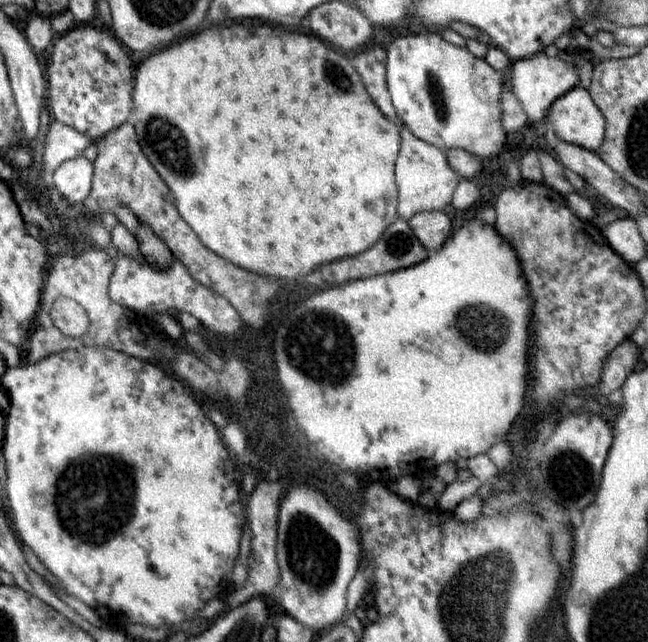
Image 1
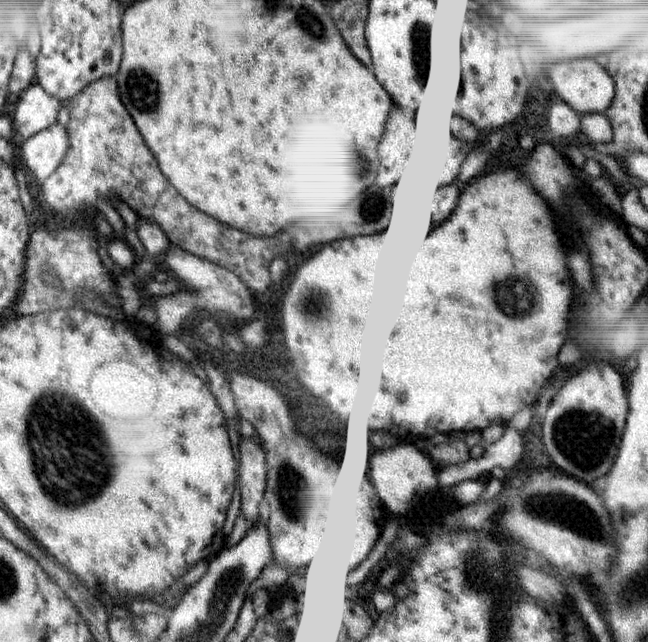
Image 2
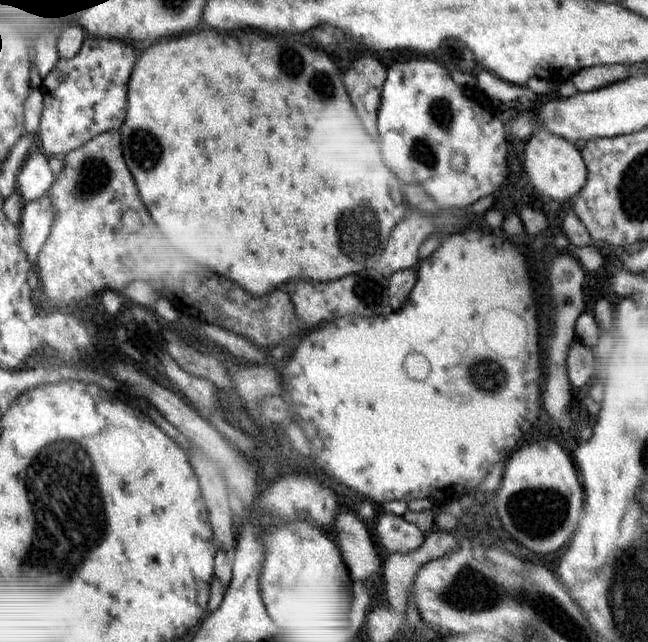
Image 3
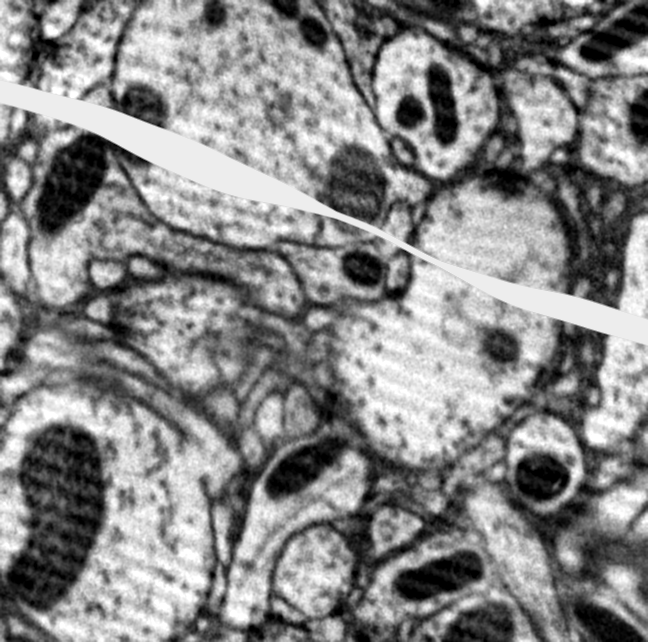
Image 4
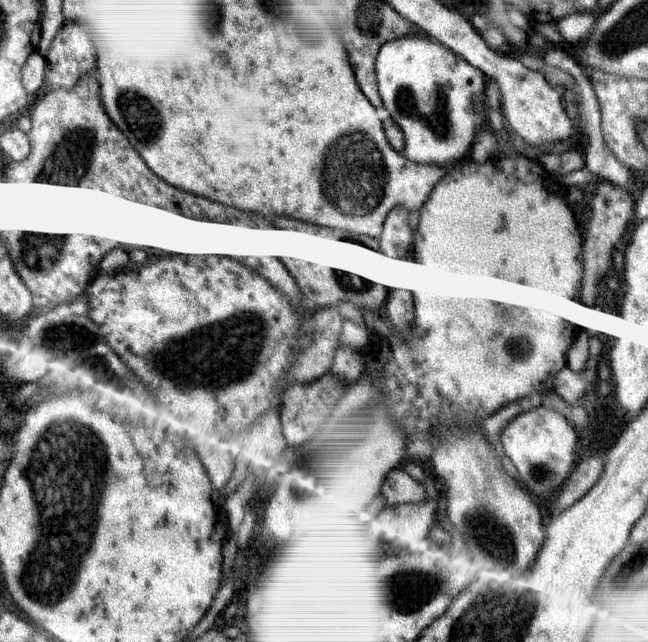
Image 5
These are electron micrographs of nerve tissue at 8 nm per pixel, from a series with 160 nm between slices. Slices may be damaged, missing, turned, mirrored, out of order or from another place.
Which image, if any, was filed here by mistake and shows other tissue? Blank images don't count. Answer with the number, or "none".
none

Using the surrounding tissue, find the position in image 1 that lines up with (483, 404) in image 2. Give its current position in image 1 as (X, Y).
(467, 440)

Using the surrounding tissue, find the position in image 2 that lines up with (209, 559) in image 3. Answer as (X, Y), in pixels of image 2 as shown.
(235, 496)

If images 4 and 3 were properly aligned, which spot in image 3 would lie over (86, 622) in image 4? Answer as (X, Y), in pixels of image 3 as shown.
(85, 632)

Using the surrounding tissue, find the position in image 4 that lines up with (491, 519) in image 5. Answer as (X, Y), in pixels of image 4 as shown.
(494, 525)

